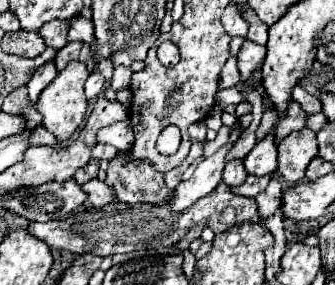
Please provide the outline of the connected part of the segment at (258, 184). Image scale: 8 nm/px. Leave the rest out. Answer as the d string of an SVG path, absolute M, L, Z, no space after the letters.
M247 176L247 180L241 184L241 186L235 186L231 188L231 192L235 194L241 194L241 196L247 196L247 198L255 198L259 192L265 190L265 186L269 184L271 176Z

